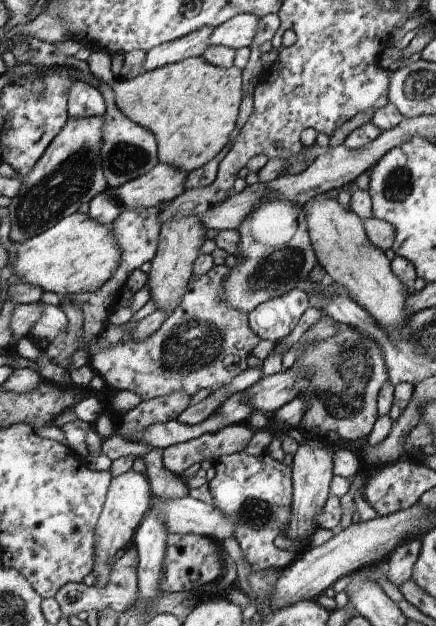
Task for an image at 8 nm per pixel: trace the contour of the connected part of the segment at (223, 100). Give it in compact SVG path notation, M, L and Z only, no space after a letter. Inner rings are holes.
M106 52L92 54L88 64L91 72L109 85L115 94L115 104L132 122L147 127L155 132L159 144L160 163L172 164L188 172L204 166L218 156L218 152L230 143L230 134L236 128L238 108L242 102L242 72L234 65L214 66L203 56L190 57L186 60L166 64L166 66L144 71L134 80L116 78L111 71L111 58Z

